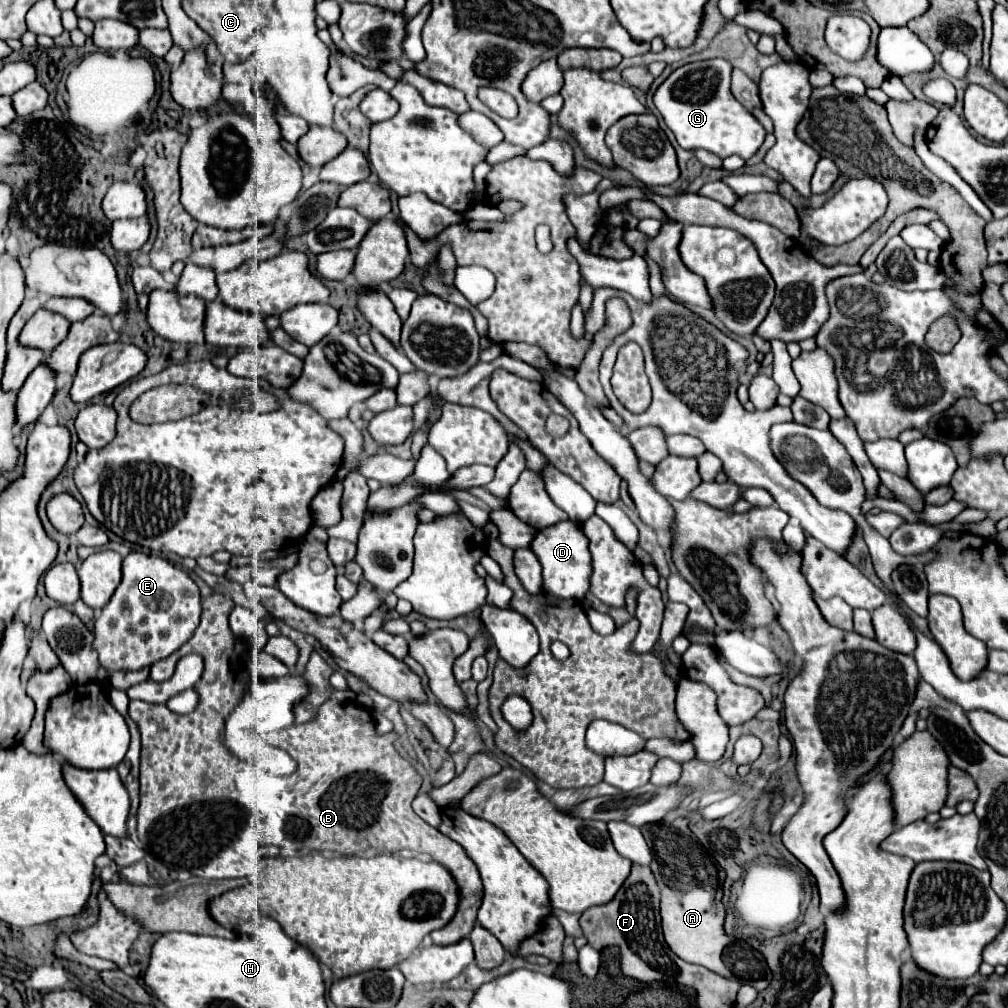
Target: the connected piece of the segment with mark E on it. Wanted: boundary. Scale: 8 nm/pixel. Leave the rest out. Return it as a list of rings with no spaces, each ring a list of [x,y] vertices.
[[[131,551],[123,559],[123,581],[95,621],[95,645],[99,663],[109,671],[149,667],[179,649],[199,625],[199,587],[173,563]]]

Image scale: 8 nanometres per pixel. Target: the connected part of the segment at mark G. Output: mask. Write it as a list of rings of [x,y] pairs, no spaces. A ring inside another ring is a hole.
[[[707,59],[687,63],[675,69],[663,85],[657,89],[653,101],[665,119],[667,127],[675,133],[677,143],[683,149],[707,149],[717,153],[721,159],[729,155],[741,155],[749,159],[761,147],[765,139],[765,129],[761,123],[733,99],[729,91],[731,65],[725,59]]]

